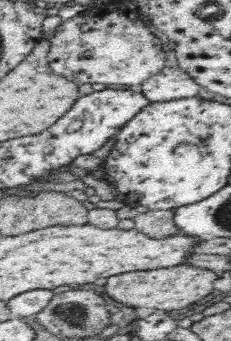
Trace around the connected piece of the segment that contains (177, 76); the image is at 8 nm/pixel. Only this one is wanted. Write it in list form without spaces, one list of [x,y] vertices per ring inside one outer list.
[[[179,67],[165,69],[140,85],[139,91],[149,102],[167,102],[173,99],[195,97],[202,87]]]

